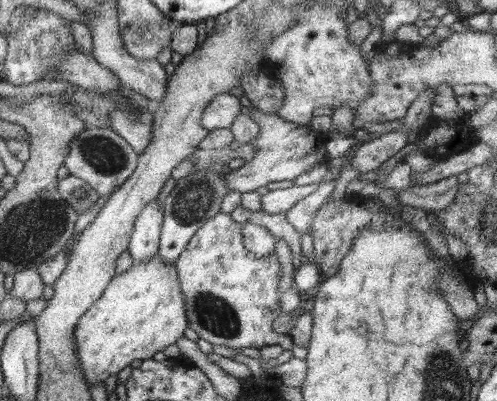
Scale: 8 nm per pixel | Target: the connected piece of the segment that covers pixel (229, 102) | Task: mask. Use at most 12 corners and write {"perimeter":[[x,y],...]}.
{"perimeter":[[232,93],[213,98],[204,112],[209,130],[230,128],[242,105]]}

